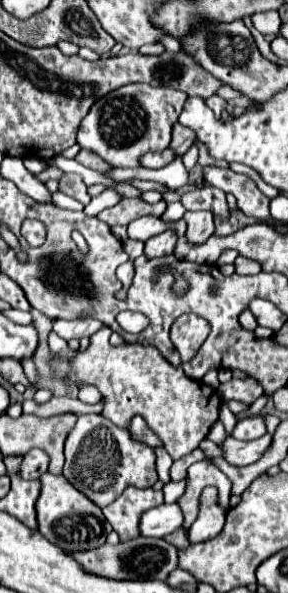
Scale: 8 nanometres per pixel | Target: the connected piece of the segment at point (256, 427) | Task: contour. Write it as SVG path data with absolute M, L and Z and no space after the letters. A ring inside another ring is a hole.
M255 416L255 418L245 418L245 420L237 422L237 426L233 430L233 438L255 440L255 438L261 438L265 432L267 432L265 420L261 416Z

